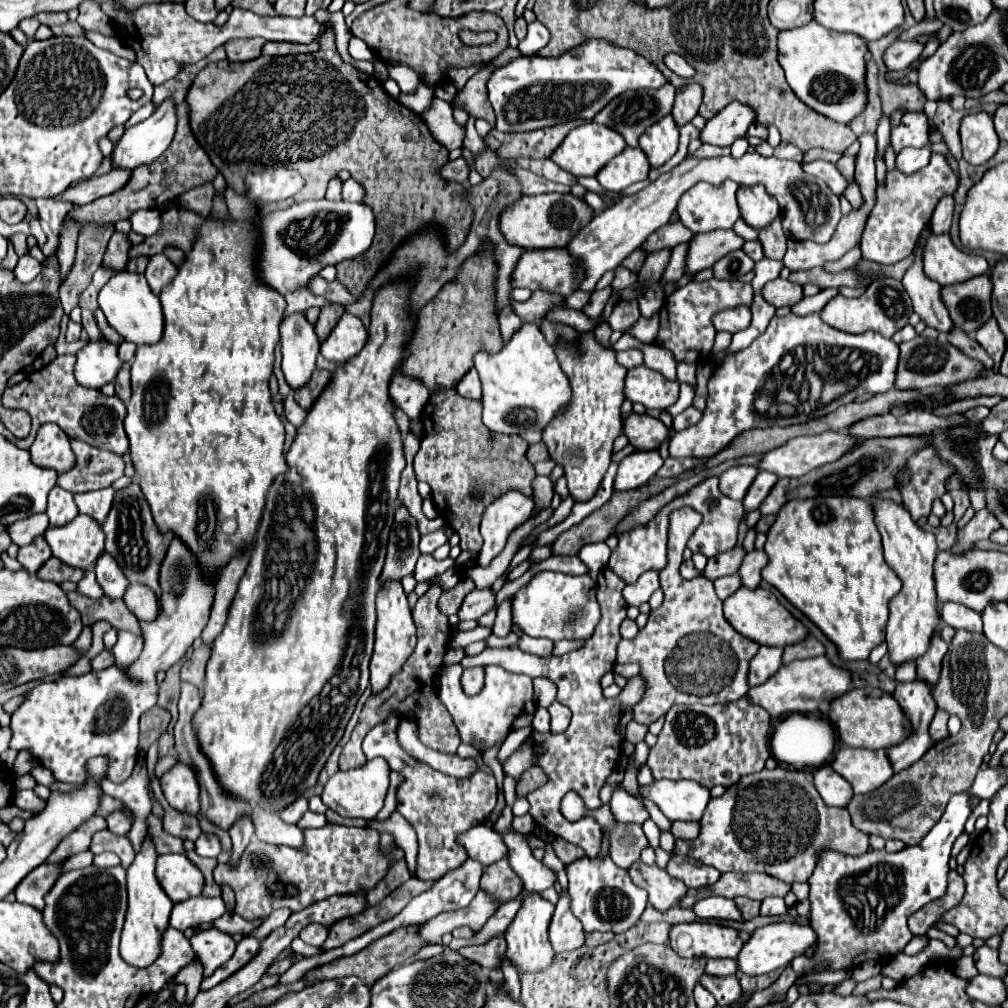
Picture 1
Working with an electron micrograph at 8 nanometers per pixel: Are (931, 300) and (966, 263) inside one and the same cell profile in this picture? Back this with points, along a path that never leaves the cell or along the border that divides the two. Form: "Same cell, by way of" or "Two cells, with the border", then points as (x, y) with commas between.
Two cells, with the border (931, 233), (927, 238), (923, 252), (924, 271), (931, 280), (939, 283), (940, 287), (942, 287)

